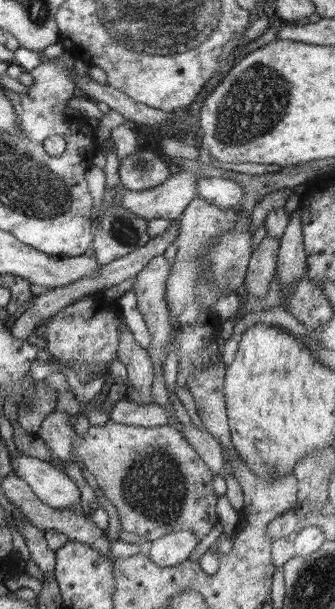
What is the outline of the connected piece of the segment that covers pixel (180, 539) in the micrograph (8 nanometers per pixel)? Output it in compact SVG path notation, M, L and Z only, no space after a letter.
M193 531L170 533L152 542L148 558L159 567L175 567L184 564L198 545L198 538Z

